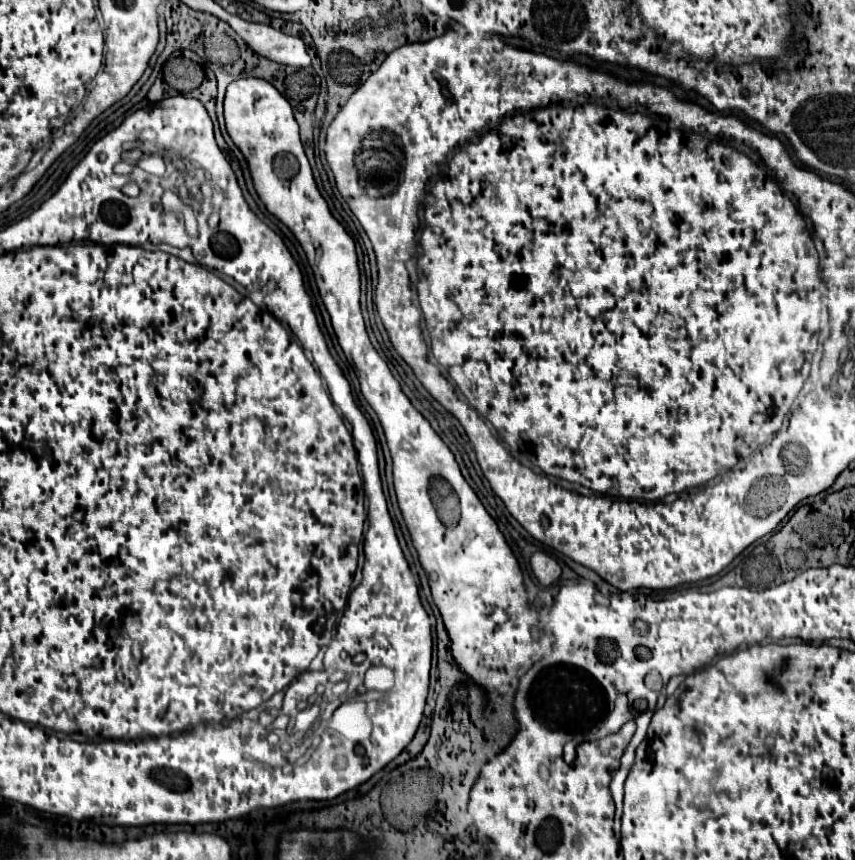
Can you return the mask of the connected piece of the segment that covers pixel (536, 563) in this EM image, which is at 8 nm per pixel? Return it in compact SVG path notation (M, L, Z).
M536 552L532 556L530 564L532 564L534 576L538 578L538 582L542 586L552 586L560 578L560 574L562 574L560 564L554 558L550 558L548 554L544 554L544 552Z

